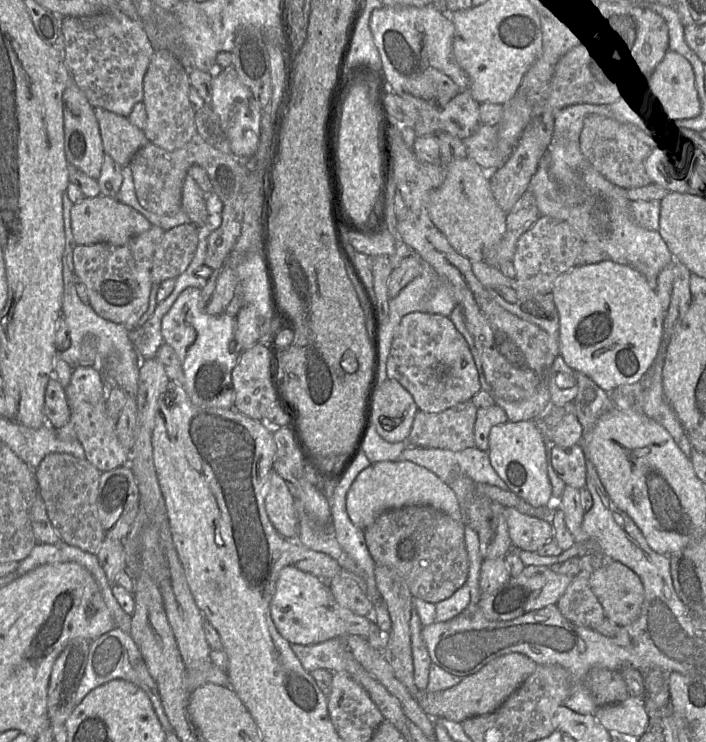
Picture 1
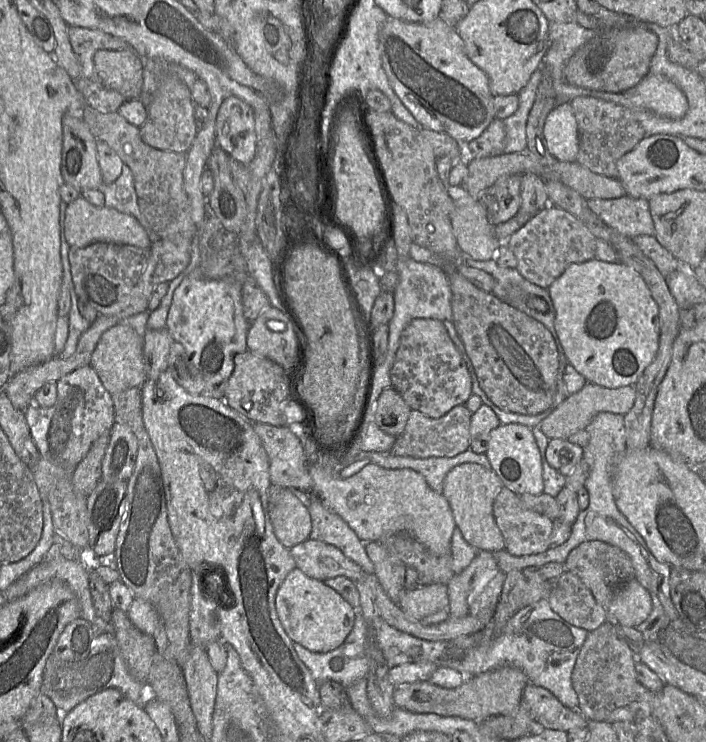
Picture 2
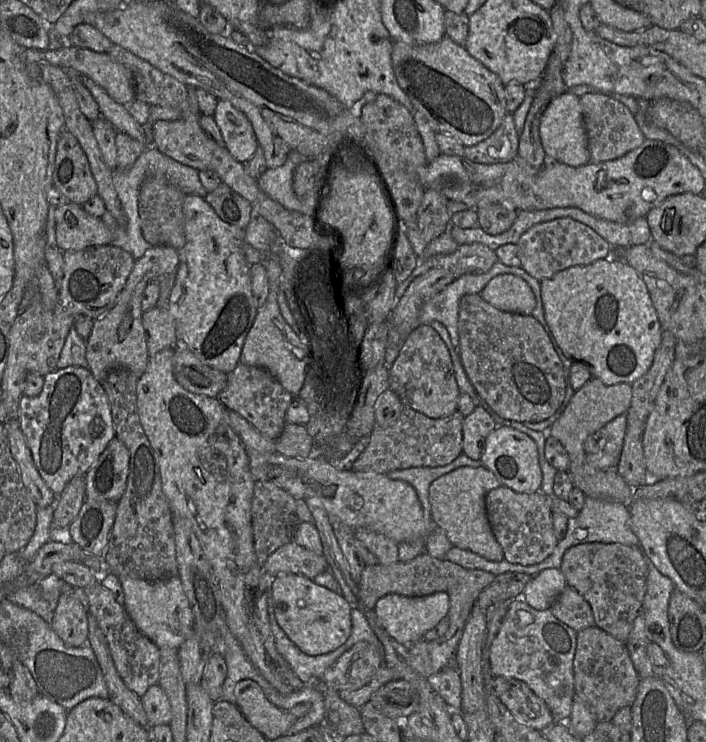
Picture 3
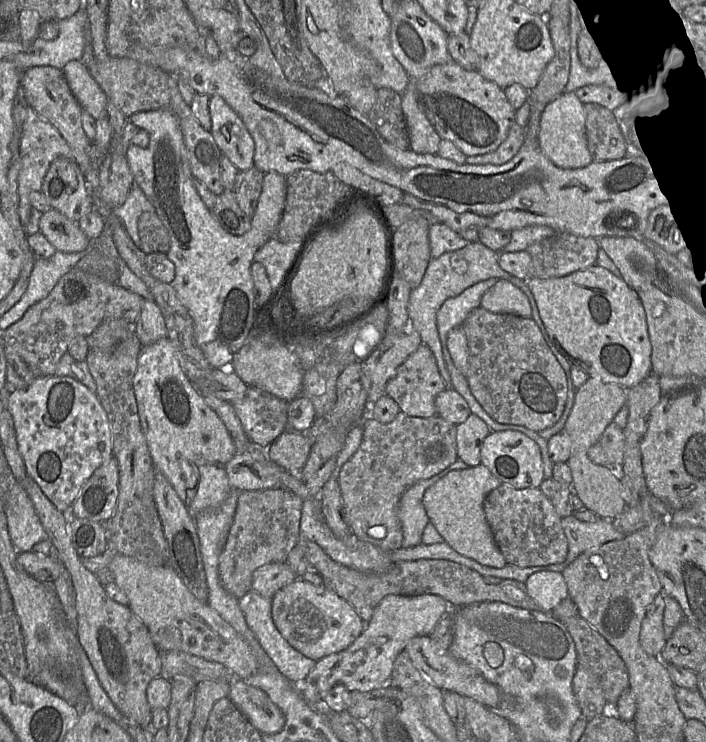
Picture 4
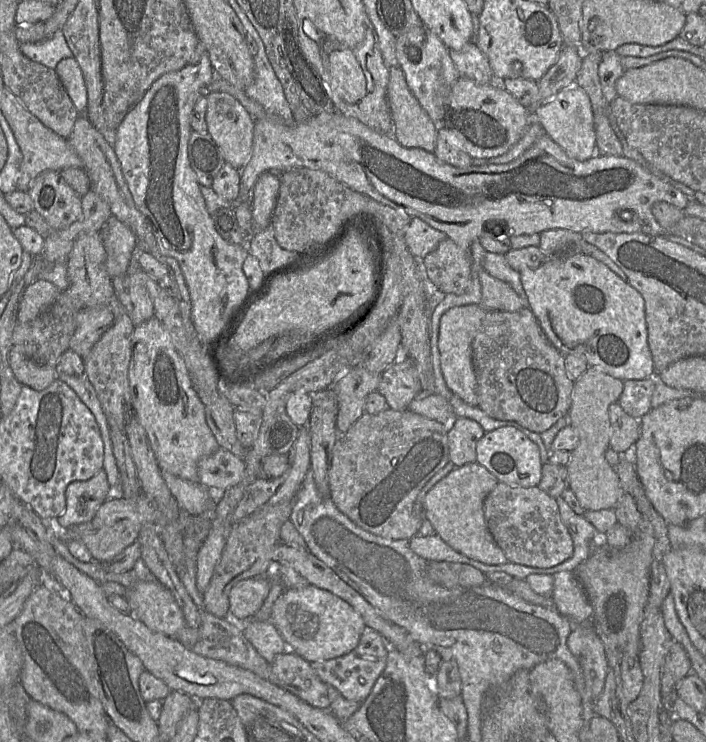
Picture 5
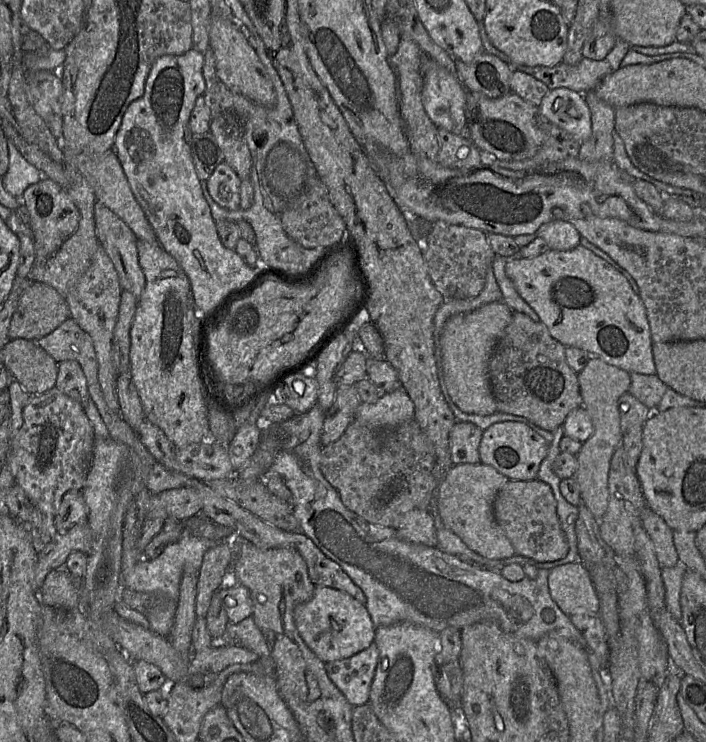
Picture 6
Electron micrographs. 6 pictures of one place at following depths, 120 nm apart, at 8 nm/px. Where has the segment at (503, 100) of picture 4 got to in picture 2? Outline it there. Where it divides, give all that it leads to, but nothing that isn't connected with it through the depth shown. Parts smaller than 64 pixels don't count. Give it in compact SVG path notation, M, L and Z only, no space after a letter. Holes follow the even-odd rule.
M387 17L379 32L382 67L389 83L421 129L449 135L459 145L477 139L495 119L494 96L489 78L467 56L464 43L455 28L440 17L427 23L411 23Z

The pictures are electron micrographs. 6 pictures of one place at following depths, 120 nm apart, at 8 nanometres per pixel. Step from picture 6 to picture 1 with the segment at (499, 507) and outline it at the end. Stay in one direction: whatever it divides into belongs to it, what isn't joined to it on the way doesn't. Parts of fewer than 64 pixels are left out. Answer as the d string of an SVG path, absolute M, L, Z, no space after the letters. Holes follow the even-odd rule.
M505 507L504 515L512 547L518 550L536 552L553 538L553 527L548 520L526 515L513 507Z

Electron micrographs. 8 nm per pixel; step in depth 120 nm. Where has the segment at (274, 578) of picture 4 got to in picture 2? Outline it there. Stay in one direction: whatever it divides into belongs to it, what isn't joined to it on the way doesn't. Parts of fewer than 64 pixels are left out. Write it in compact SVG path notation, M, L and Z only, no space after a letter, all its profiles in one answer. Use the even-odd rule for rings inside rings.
M307 539L290 548L290 553L296 562L296 568L313 579L324 581L344 576L357 582L365 573L338 548L322 541Z

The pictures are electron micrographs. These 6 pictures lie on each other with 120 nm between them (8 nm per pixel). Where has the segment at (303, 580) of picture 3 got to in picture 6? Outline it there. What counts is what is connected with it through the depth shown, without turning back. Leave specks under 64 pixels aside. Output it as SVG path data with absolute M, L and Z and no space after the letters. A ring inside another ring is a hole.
M316 585L312 598L294 609L294 622L305 644L324 663L349 658L369 647L376 627L364 604L342 590Z

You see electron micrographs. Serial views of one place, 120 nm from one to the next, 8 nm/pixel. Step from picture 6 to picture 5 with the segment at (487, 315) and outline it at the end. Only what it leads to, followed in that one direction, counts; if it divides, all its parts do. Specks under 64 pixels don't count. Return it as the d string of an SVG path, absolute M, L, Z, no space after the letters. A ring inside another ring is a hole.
M469 304L447 310L440 320L439 352L444 379L449 389L471 406L479 405L472 342L484 321L486 313L487 310L482 304Z

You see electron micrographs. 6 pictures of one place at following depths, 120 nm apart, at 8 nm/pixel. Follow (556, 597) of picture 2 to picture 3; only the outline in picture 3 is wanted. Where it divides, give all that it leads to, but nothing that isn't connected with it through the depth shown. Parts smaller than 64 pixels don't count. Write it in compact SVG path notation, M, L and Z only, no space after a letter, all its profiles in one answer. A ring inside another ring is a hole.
M568 585L549 610L555 618L576 632L594 626L593 612L589 603L578 591Z

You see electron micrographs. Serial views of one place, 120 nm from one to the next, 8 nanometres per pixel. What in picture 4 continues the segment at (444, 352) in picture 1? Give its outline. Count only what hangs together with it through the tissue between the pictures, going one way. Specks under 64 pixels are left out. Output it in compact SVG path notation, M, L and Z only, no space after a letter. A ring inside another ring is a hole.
M421 343L387 382L385 393L396 401L400 411L405 414L427 418L436 416L435 398L446 388L433 352L427 345Z

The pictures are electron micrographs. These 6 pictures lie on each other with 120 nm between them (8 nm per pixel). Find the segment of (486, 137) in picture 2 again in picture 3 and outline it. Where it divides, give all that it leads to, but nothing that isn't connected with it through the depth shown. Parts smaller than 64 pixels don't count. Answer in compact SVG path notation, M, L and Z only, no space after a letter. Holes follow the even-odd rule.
M507 114L497 130L486 140L464 148L464 157L480 164L507 163L517 159L520 135L517 133L512 114Z

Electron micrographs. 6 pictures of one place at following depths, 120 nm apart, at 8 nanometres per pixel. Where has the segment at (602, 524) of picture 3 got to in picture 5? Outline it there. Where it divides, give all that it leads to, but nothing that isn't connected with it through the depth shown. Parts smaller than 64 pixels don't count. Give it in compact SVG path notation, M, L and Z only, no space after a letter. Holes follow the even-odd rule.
M584 515L566 518L563 522L572 537L574 552L569 559L559 565L553 566L552 569L535 567L534 570L541 570L540 574L553 576L560 571L574 571L592 553L594 545L596 547L606 545L605 534L601 534Z

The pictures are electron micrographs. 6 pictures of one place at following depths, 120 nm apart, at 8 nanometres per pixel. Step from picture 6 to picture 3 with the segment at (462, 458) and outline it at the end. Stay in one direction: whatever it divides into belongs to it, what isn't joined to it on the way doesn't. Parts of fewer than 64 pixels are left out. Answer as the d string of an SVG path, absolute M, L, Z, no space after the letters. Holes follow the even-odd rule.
M476 406L463 420L462 453L473 460L480 460L486 438L496 427L498 424L487 411L481 406Z

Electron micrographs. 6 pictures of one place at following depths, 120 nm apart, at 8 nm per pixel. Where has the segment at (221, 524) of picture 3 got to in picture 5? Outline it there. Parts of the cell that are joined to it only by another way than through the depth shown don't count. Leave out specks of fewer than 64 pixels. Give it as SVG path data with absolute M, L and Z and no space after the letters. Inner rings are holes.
M155 316L134 328L128 376L132 410L147 433L161 471L199 482L198 462L215 453L220 445L207 424L205 405L192 385L183 358L176 350L169 332Z

